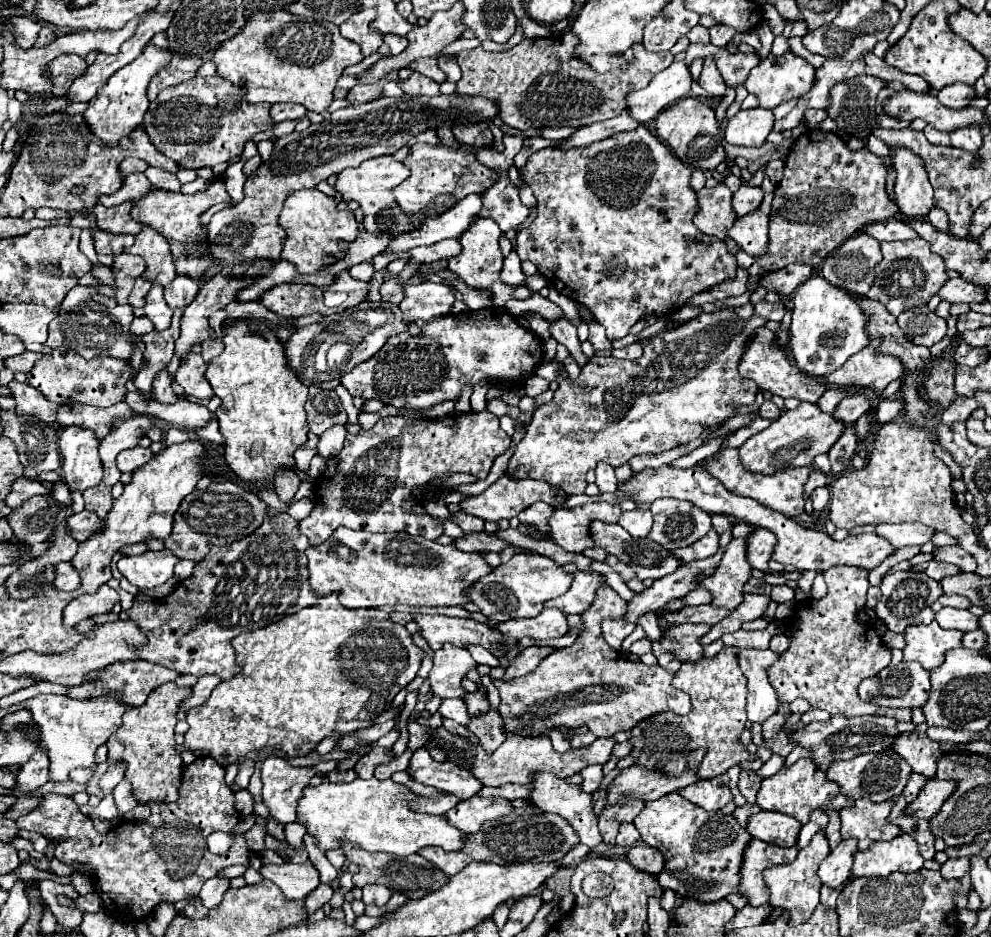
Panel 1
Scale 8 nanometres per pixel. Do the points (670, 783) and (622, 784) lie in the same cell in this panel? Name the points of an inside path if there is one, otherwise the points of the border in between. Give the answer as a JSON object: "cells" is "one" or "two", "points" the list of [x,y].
{"cells":"one","points":[[648,787]]}

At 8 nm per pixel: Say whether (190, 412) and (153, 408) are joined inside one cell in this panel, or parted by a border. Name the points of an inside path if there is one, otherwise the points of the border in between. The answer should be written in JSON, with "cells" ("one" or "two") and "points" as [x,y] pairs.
{"cells":"one","points":[[172,413]]}

